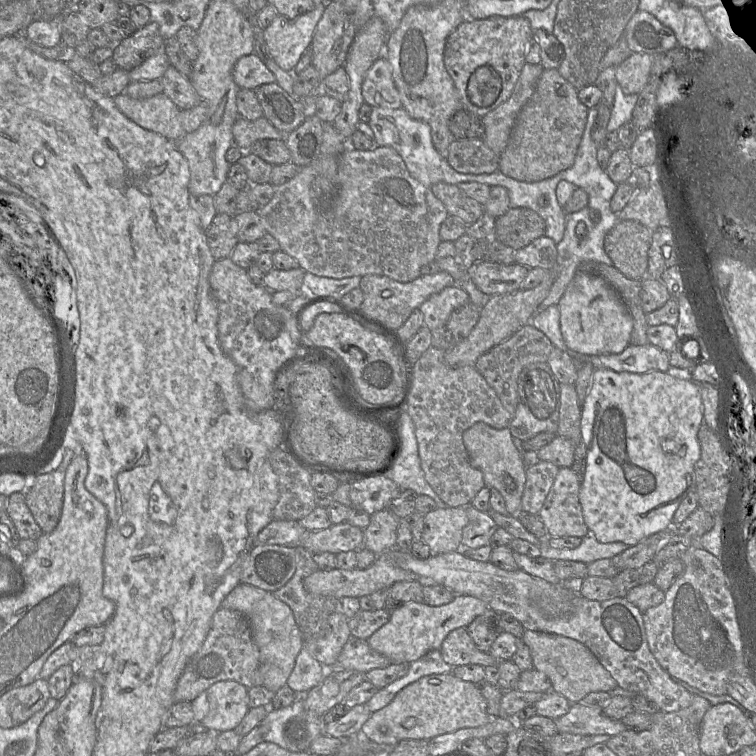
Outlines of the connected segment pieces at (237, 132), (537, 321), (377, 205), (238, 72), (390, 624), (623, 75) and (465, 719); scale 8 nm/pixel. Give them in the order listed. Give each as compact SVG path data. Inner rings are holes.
M264 116L249 121L238 117L232 128L234 144L246 151L255 142L263 139L285 140L285 133L276 129Z
M558 305L549 306L542 312L536 313L528 324L544 333L556 348L568 353L575 362L589 362L589 356L570 350L565 344L560 331Z
M347 147L337 161L335 196L328 209L321 210L312 197L312 184L317 175L313 166L300 168L291 180L274 186L270 202L256 212L267 233L279 242L280 251L293 257L305 272L334 279L379 275L408 283L421 276L423 266L435 261L441 242L440 226L449 214L431 189L410 175L394 148L360 151Z
M254 53L243 56L236 62L232 76L240 88L249 90L255 90L264 84L276 83L273 73Z
M455 595L453 600L442 606L429 606L424 602L407 602L391 611L389 621L374 632L367 640L369 646L387 657L392 663L412 663L432 650L440 650L447 635L458 628L467 628L478 616L488 610L482 600L469 595Z
M632 53L616 68L618 85L625 94L639 94L647 85L654 55Z
M452 673L424 676L400 690L384 708L373 712L361 728L363 738L385 748L402 740L431 740L464 728L481 727L490 720L479 686Z

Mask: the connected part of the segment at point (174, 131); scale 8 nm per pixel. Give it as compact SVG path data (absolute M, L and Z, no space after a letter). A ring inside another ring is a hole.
M124 93L113 100L116 107L141 128L158 133L170 141L178 141L185 134L179 120L180 109L164 93L144 99L132 98Z

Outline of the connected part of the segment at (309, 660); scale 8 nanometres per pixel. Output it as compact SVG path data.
M302 648L287 680L287 686L298 695L304 695L322 681L326 671L324 666Z

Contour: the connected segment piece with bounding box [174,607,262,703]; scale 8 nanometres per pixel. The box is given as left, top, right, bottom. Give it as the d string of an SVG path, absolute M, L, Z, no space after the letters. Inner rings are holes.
M220 607L213 615L210 630L201 648L188 661L178 678L174 691L174 703L191 702L211 685L233 680L246 688L262 686L260 654L247 619L235 610Z

